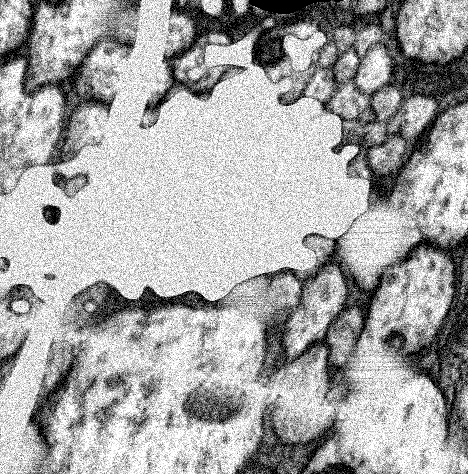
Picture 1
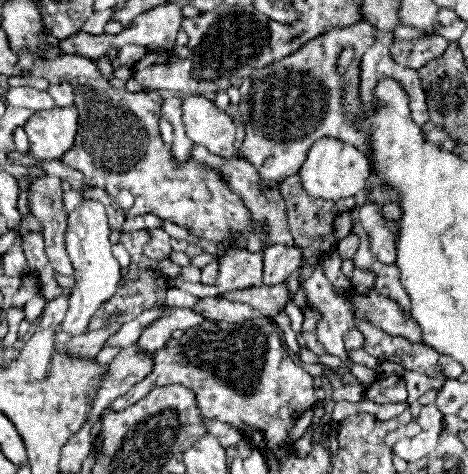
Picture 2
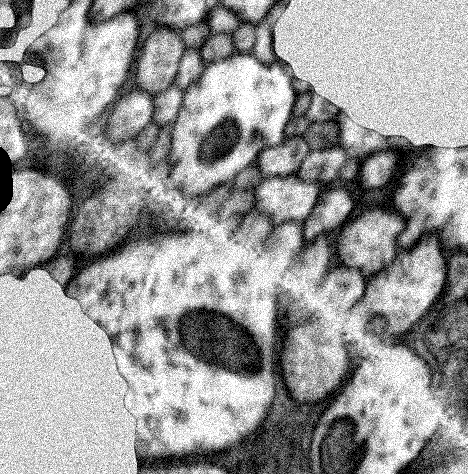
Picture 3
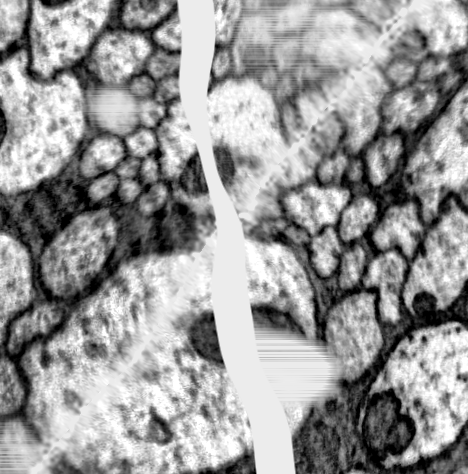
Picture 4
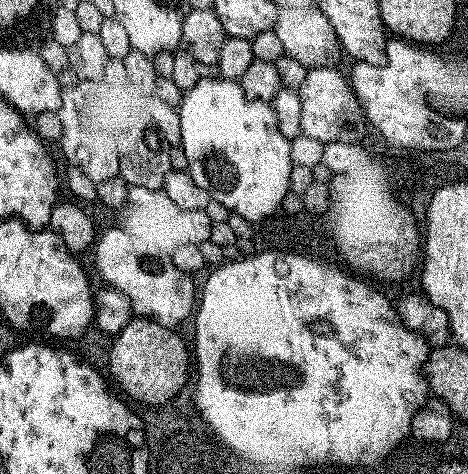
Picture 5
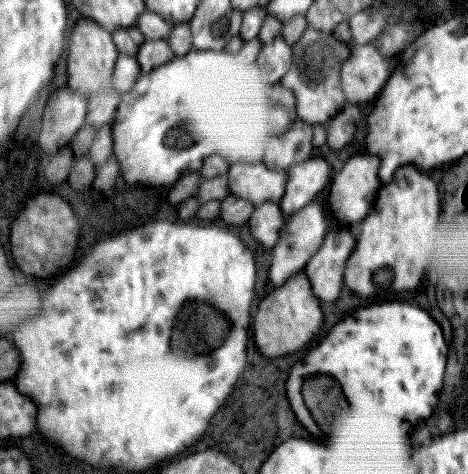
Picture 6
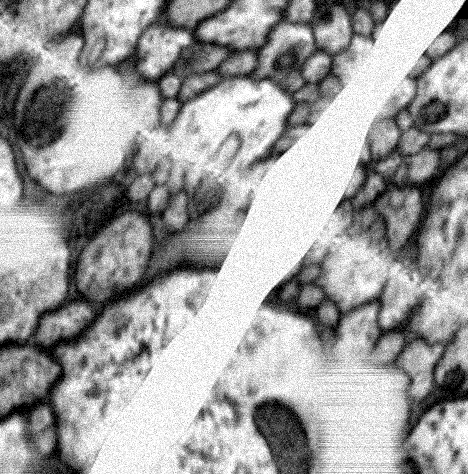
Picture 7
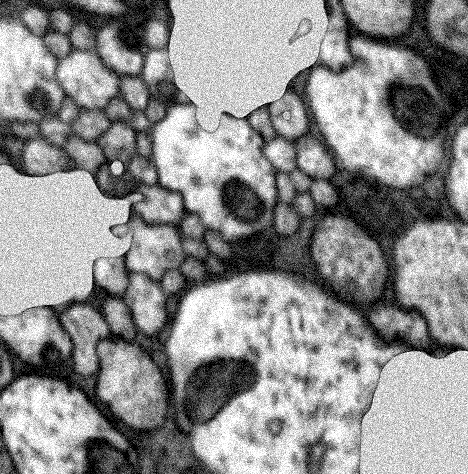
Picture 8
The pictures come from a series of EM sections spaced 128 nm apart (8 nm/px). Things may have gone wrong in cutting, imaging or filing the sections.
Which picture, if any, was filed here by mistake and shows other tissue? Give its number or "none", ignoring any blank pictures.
2

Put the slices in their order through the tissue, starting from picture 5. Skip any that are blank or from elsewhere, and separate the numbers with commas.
5, 1, 6, 3, 4, 8, 7

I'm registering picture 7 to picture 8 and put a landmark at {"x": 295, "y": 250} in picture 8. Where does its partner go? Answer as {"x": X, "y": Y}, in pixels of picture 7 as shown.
{"x": 165, "y": 249}

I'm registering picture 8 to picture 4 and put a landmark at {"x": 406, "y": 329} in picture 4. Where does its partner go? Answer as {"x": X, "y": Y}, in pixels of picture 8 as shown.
{"x": 73, "y": 381}

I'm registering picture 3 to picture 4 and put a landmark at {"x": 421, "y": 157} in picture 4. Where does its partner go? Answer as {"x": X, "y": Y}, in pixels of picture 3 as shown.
{"x": 414, "y": 172}

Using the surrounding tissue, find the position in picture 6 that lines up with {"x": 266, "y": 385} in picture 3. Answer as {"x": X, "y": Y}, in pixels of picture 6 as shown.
{"x": 240, "y": 350}

